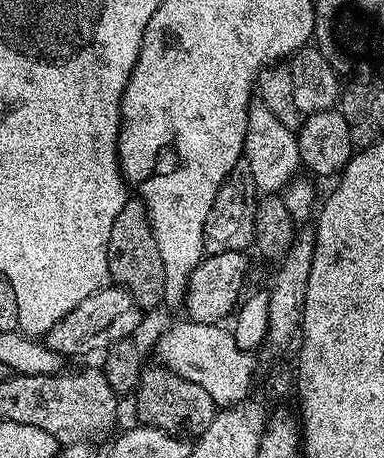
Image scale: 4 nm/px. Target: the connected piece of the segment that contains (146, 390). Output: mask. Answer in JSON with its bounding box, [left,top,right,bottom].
[133,364,217,440]

